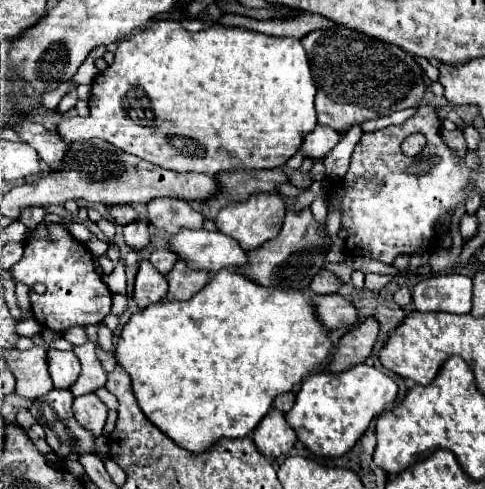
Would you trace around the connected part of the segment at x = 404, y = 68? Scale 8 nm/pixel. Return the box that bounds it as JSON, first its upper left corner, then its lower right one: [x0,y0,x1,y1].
[302,27,426,135]

